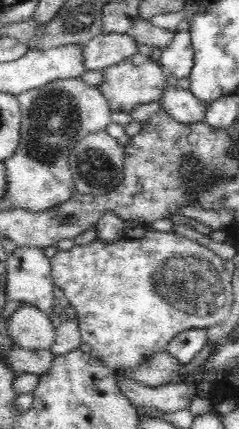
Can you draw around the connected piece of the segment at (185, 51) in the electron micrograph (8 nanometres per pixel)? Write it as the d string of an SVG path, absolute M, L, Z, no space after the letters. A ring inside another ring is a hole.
M189 31L175 32L172 40L161 51L158 62L163 65L162 72L173 74L177 79L188 77L193 67L193 46Z

